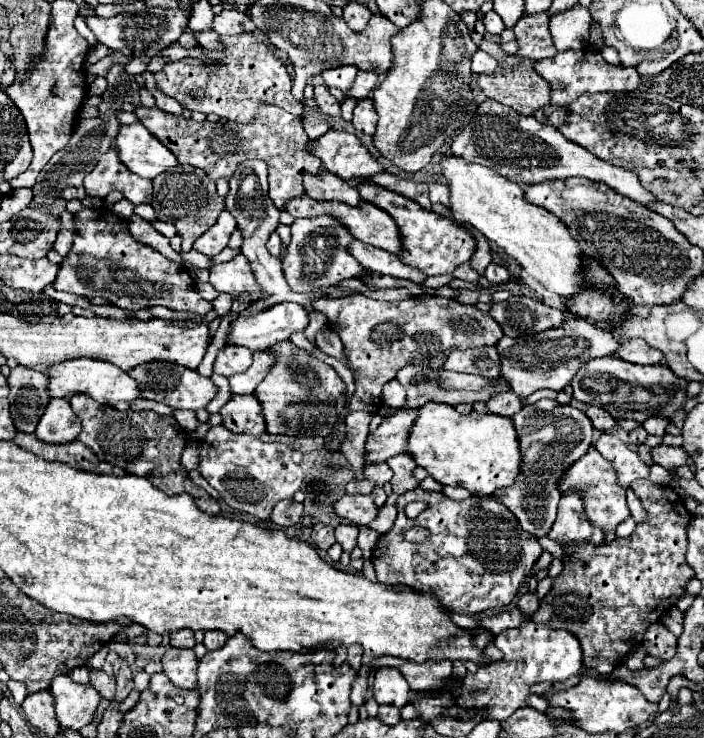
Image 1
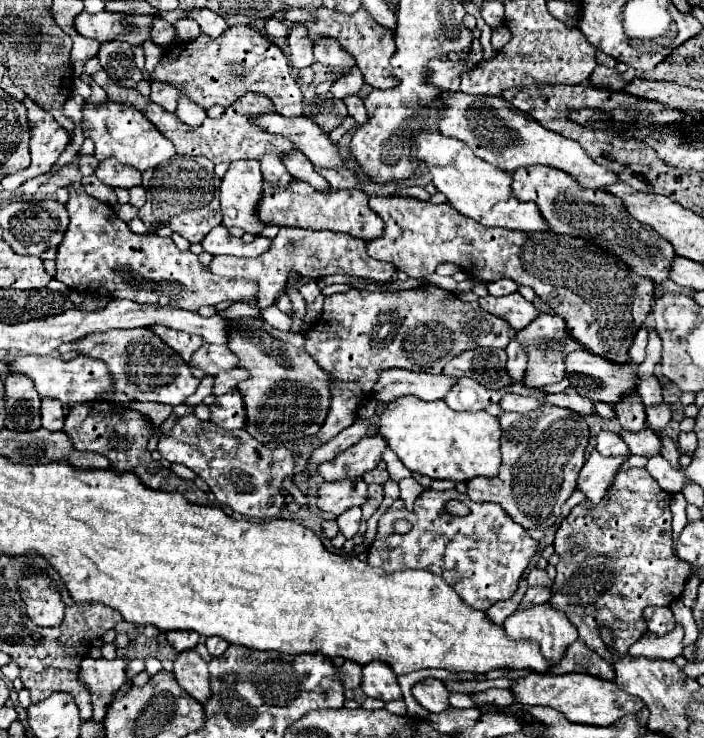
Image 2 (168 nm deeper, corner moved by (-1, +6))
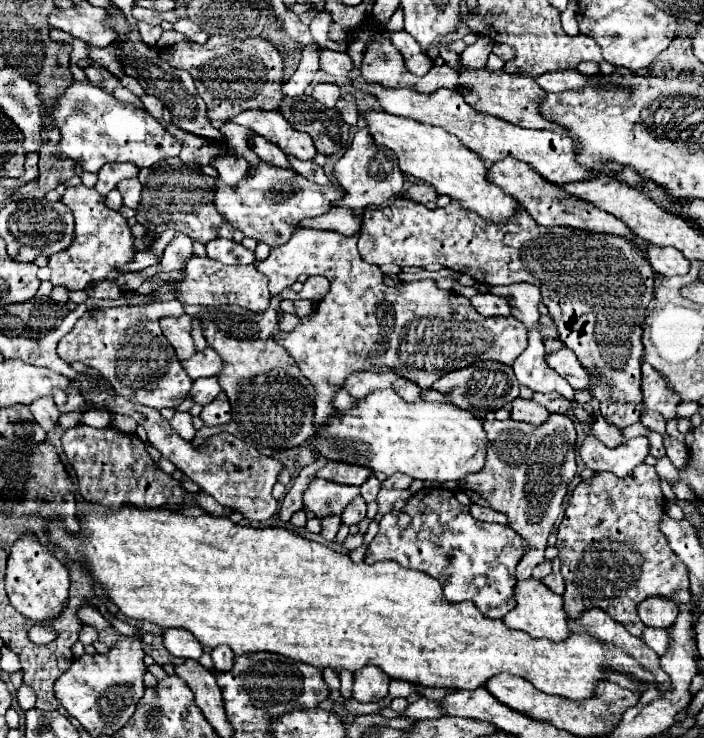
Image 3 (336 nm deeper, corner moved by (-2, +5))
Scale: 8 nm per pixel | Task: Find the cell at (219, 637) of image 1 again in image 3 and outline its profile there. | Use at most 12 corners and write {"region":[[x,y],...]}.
{"region":[[226,646],[212,650],[212,660],[218,672],[230,672],[234,652]]}

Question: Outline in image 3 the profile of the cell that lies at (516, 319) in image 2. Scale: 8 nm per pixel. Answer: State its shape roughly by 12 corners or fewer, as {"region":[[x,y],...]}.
{"region":[[476,294],[470,302],[482,316],[508,316],[508,300]]}

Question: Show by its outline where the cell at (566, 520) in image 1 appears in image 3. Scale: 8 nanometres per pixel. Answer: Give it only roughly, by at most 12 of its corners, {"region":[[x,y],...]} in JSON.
{"region":[[588,434],[580,458],[594,472],[626,476],[650,452],[648,436],[608,448]]}

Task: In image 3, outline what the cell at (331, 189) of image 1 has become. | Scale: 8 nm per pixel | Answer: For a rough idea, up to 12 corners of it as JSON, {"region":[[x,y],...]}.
{"region":[[250,134],[250,148],[272,166],[290,168],[276,144]]}

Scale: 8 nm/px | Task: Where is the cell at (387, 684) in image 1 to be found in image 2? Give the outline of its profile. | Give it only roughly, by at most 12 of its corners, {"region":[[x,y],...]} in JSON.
{"region":[[383,661],[363,667],[365,695],[401,699],[397,675]]}

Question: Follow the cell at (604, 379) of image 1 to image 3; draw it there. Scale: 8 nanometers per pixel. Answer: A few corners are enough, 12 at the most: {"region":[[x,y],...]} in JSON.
{"region":[[570,348],[546,354],[546,364],[574,390],[590,388],[590,374]]}

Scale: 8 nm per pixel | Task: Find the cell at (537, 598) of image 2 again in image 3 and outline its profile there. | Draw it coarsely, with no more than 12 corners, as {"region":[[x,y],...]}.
{"region":[[560,572],[548,574],[542,582],[556,594],[564,592]]}

